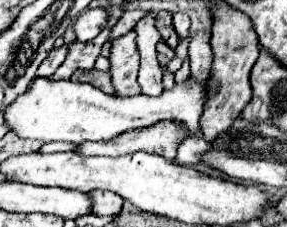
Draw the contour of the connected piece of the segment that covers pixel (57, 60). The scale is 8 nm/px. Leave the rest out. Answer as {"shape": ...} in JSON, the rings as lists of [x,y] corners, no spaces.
{"shape":[[[63,44],[63,46],[59,46],[59,48],[53,48],[53,50],[49,52],[49,56],[43,60],[43,64],[39,66],[37,76],[51,76],[51,74],[63,64],[63,58],[67,56],[67,46],[69,46],[69,44]]]}

